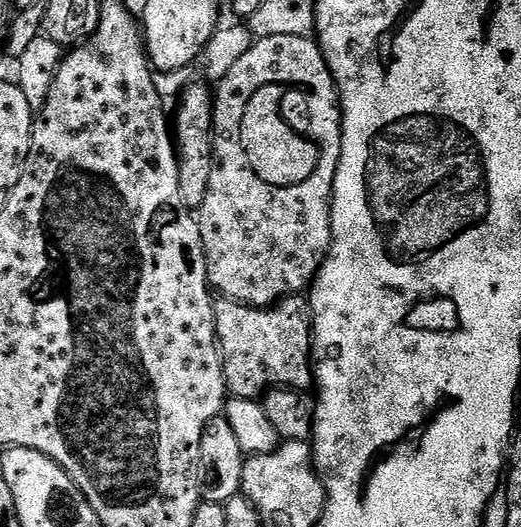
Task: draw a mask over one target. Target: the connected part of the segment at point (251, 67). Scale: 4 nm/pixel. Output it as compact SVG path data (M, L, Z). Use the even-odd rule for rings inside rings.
M269 36L255 40L245 56L241 56L227 75L217 82L217 90L223 94L243 94L249 96L257 92L257 88L265 88L269 84L294 86L303 83L314 83L322 90L324 103L336 101L337 87L331 76L331 69L325 60L322 48L314 37L301 36Z

